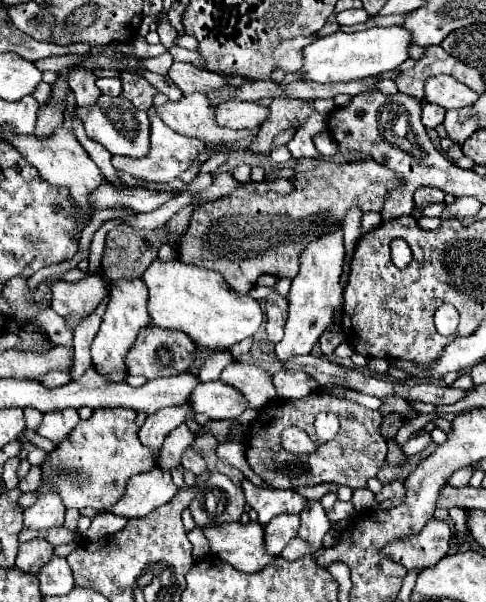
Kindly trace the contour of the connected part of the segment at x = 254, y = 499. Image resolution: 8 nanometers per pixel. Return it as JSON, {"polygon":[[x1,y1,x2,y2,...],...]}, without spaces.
{"polygon":[[250,481,242,483,242,491,246,497,246,505,250,505,256,513,258,513,258,523,266,525,272,517,280,515,280,513,300,513,302,505,306,505,306,499,300,497,296,491,292,489,274,489,274,487,266,487,260,489,256,485,252,485]]}

